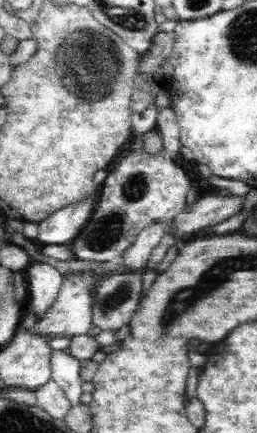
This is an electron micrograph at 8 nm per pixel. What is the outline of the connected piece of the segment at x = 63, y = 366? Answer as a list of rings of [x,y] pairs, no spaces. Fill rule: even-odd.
[[[54,351],[51,355],[52,379],[55,380],[64,391],[66,398],[72,406],[77,406],[80,402],[83,390],[83,383],[80,378],[80,362],[71,357],[68,351]]]

